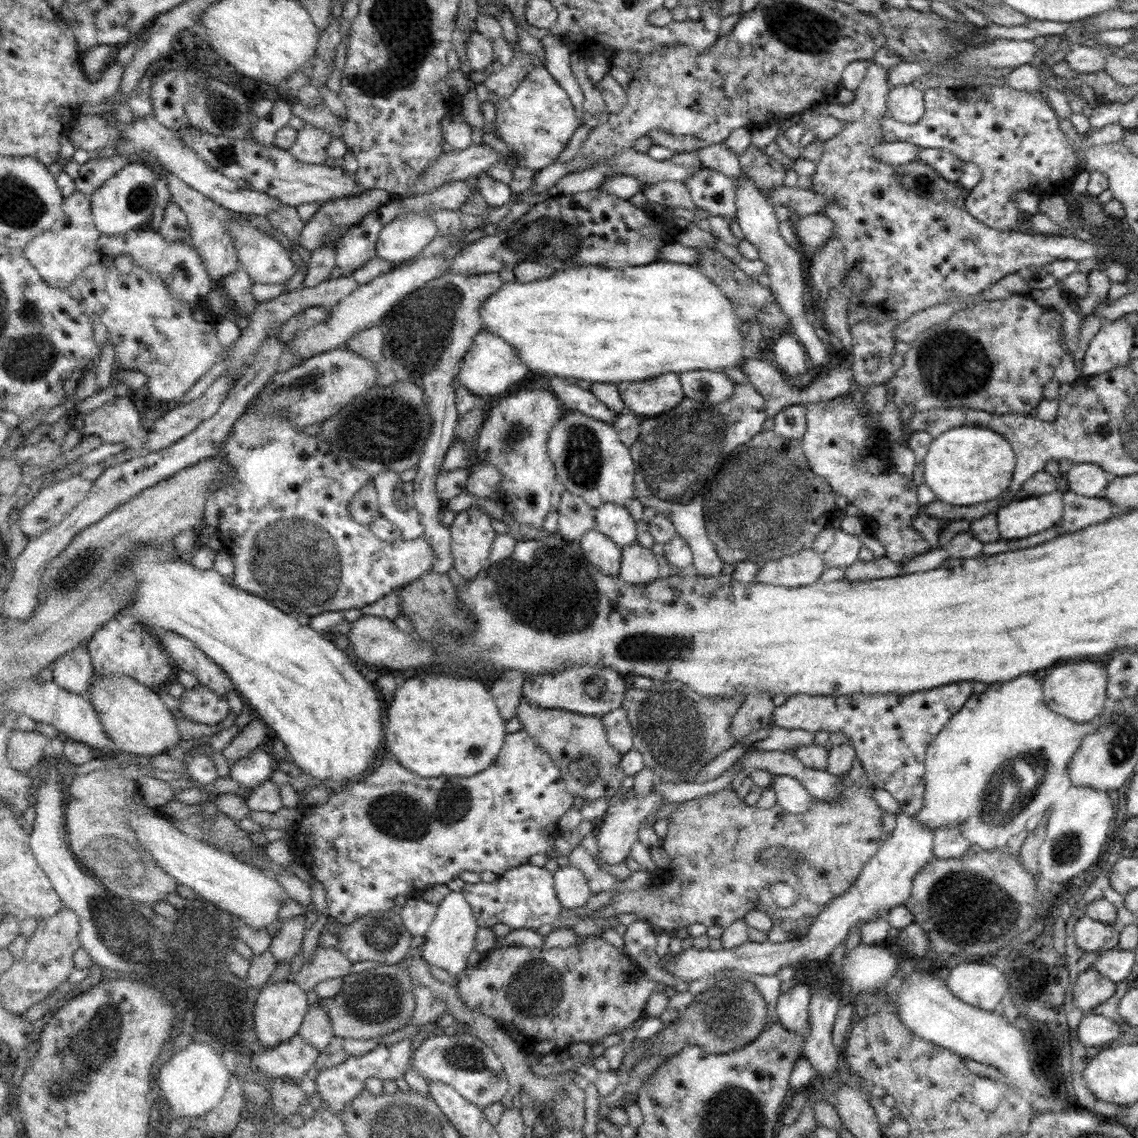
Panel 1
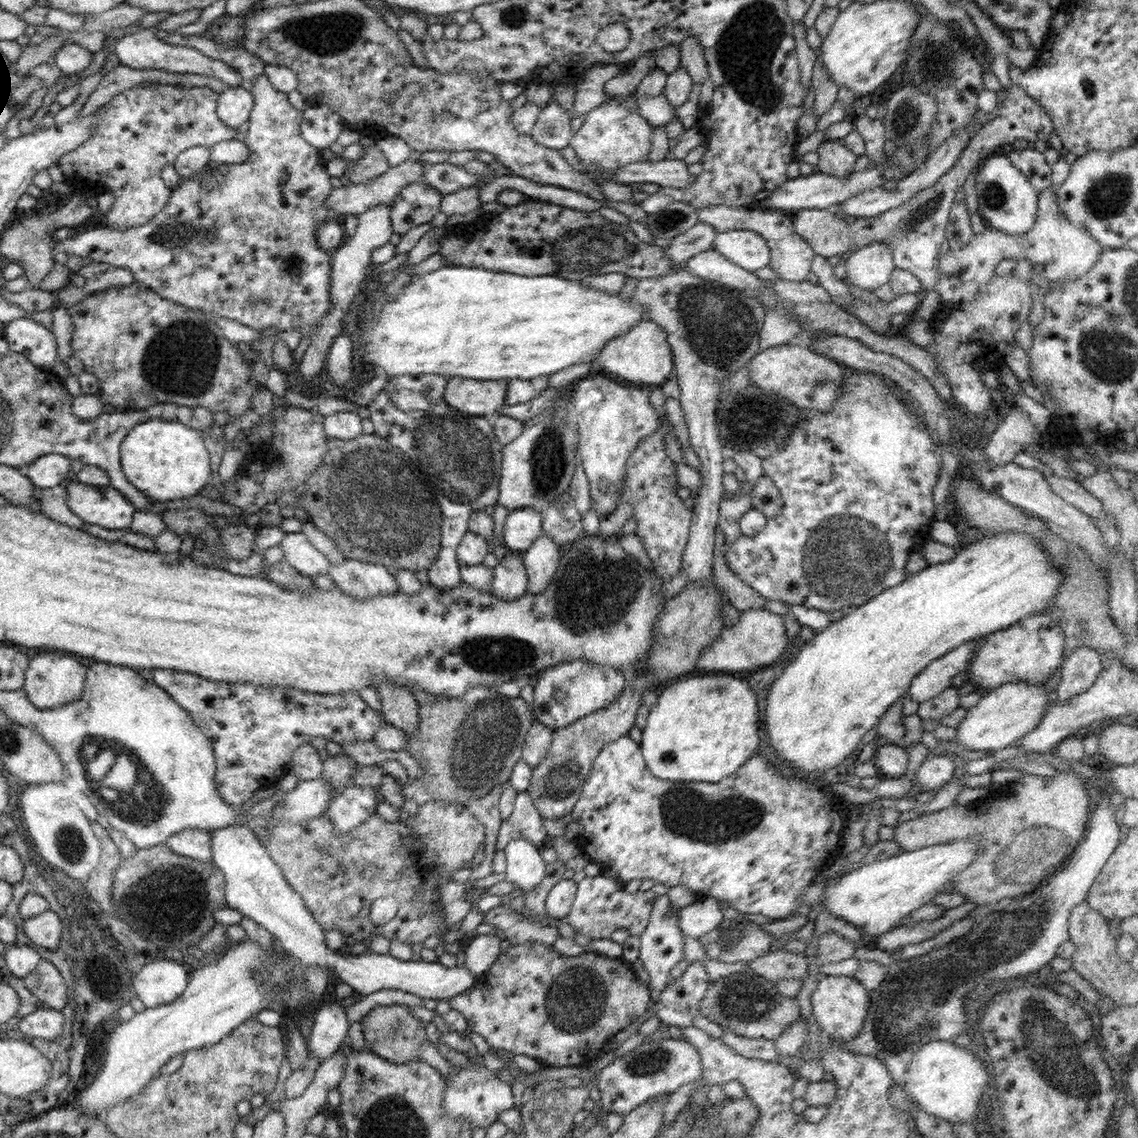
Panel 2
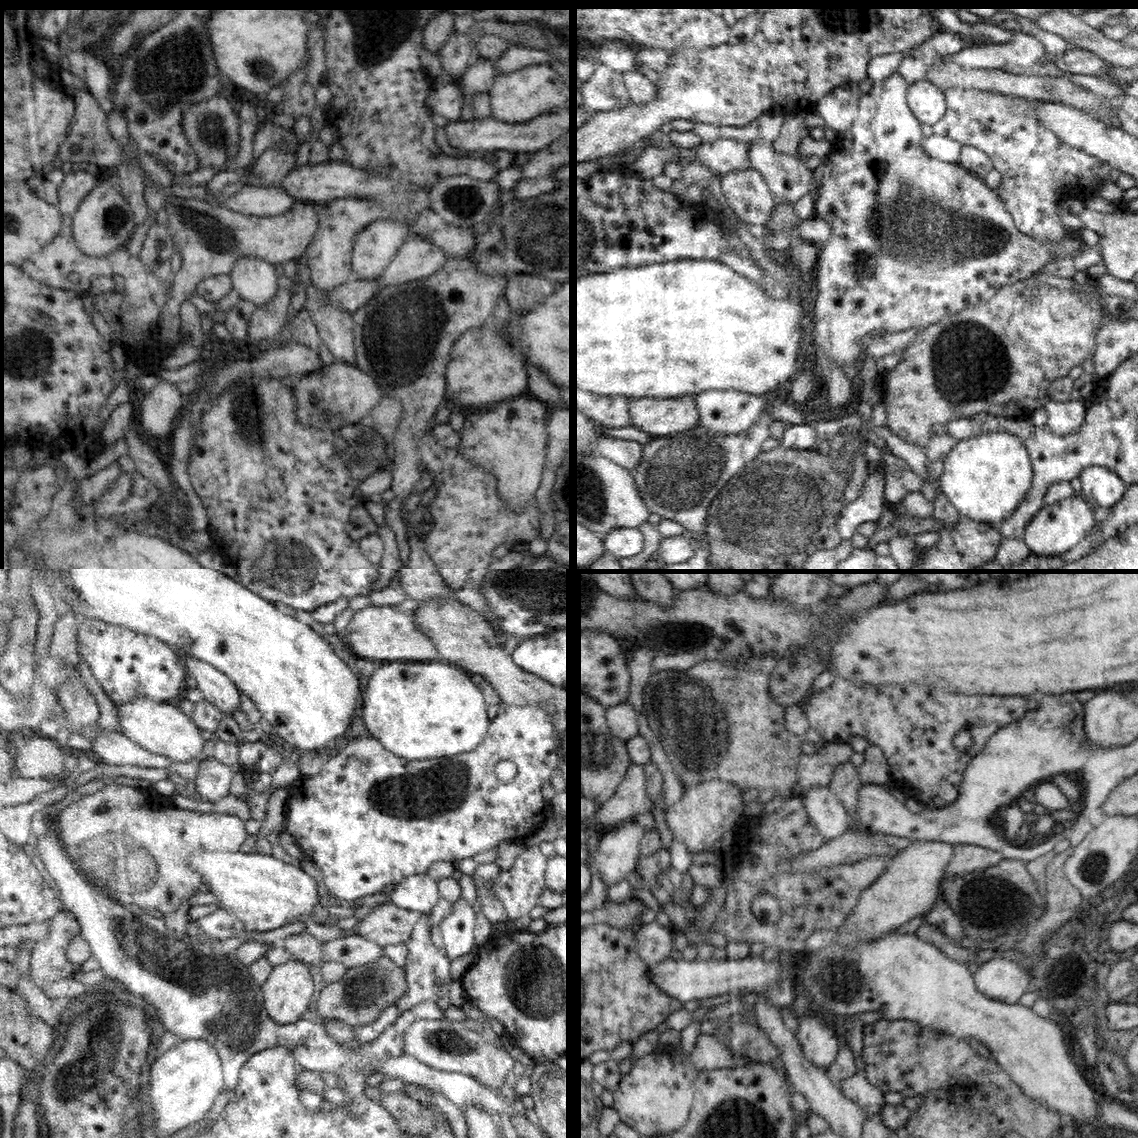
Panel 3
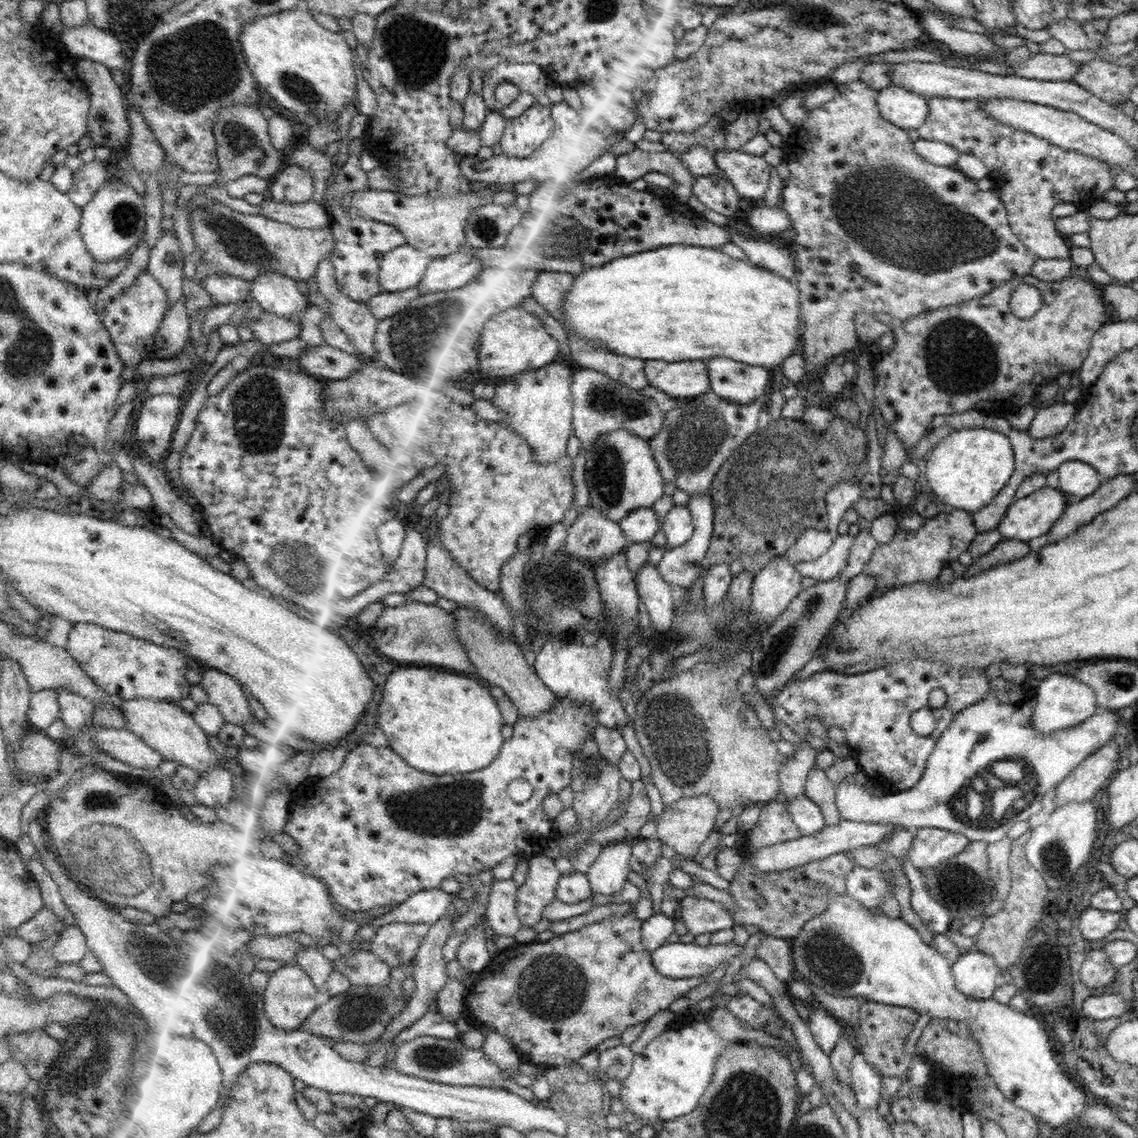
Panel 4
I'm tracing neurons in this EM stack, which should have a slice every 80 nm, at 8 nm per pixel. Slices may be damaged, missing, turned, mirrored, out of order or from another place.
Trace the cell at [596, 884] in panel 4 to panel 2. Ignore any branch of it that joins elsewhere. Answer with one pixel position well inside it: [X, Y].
[522, 865]

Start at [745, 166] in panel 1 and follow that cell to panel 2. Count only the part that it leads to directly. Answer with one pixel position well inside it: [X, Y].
[373, 164]

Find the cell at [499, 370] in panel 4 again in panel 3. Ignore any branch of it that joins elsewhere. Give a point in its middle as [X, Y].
[484, 369]

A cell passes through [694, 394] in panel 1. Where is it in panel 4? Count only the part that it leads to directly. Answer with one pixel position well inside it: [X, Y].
[739, 383]

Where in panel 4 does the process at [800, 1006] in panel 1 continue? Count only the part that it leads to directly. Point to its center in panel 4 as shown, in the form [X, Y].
[825, 1030]

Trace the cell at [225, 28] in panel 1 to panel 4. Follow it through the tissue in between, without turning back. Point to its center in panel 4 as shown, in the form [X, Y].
[306, 69]

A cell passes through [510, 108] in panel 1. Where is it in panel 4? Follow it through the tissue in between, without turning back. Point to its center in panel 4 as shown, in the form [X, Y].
[522, 136]

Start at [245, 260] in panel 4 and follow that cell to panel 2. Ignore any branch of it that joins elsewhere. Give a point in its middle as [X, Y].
[914, 231]

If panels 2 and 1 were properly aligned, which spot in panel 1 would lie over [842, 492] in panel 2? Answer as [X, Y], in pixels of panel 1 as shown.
[298, 498]

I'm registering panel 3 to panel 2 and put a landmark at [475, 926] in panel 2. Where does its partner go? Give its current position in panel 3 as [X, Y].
[666, 917]

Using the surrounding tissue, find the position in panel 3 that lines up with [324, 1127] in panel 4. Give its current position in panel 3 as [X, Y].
[324, 1112]

